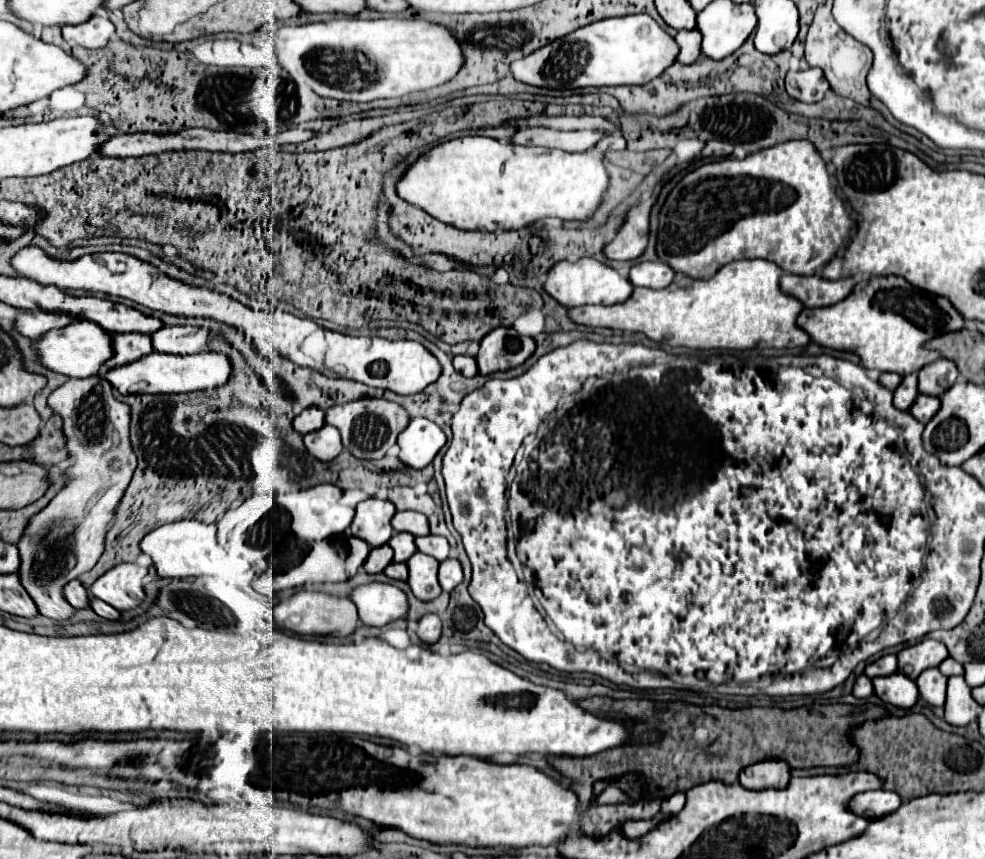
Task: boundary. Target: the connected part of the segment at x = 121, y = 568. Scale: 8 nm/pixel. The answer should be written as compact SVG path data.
M121 563L115 569L109 569L103 573L93 585L91 591L101 601L109 603L117 611L135 609L143 599L143 577L147 575L147 569L135 565L135 563Z

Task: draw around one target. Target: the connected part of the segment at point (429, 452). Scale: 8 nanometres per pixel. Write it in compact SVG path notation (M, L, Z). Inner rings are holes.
M415 417L409 421L405 431L399 433L397 445L401 449L399 451L401 463L405 463L411 469L423 469L445 445L445 435L429 419Z

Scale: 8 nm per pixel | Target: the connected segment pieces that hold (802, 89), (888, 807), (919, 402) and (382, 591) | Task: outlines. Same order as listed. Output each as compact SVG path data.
M805 69L805 71L789 71L785 79L787 93L803 103L817 103L829 91L829 83L819 69Z
M883 789L857 793L849 799L851 813L855 813L859 817L867 817L867 819L879 819L899 807L901 807L899 795L895 795L891 791L883 791Z
M919 395L909 409L909 413L923 425L929 423L937 411L939 411L939 397L927 397L927 395Z
M389 583L361 585L351 593L351 599L359 609L359 619L371 627L383 627L403 619L409 611L407 595Z

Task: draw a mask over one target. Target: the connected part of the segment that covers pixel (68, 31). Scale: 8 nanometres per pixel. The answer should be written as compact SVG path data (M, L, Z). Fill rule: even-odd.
M95 15L95 19L89 19L89 23L63 27L65 41L75 41L77 45L87 47L87 49L105 47L113 33L115 33L115 25L107 17L101 17L101 15Z

